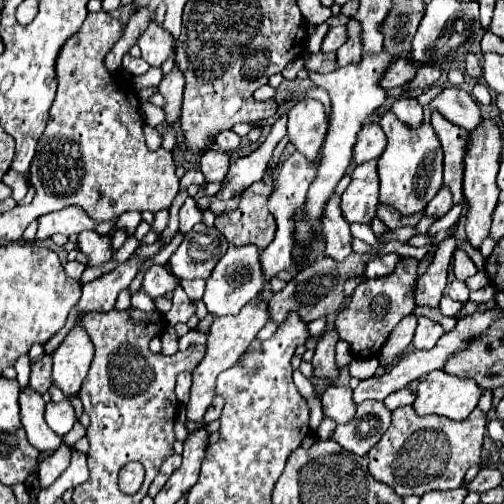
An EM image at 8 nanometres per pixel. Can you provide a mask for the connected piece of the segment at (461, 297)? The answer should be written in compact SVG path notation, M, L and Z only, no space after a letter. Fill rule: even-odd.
M453 280L449 286L447 286L447 296L451 300L465 302L469 300L469 288L465 286L465 282L459 282L459 280Z

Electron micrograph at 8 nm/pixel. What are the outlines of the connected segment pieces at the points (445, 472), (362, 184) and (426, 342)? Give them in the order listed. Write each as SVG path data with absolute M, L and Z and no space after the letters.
M411 406L393 410L393 422L383 438L369 450L369 472L375 480L391 486L401 498L431 490L463 486L467 468L481 462L481 444L487 430L485 412L475 408L467 420L455 422L443 416L417 416Z
M375 160L355 166L351 174L351 184L341 196L341 214L343 218L353 224L371 224L375 218L375 208L379 202L379 180Z
M423 316L423 318L419 318L419 324L417 324L417 330L415 330L415 336L413 336L413 344L415 344L417 350L433 348L441 334L445 334L441 324Z

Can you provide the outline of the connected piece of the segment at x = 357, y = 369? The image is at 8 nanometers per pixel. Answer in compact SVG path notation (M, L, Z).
M371 356L371 358L355 358L351 364L349 364L349 374L357 380L365 380L365 378L371 378L375 374L379 367L377 357Z

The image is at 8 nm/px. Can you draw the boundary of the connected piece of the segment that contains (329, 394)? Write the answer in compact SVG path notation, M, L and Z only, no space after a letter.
M337 384L327 388L321 396L323 414L333 418L335 422L349 422L355 416L355 404L353 404L353 392L351 388L339 388Z

